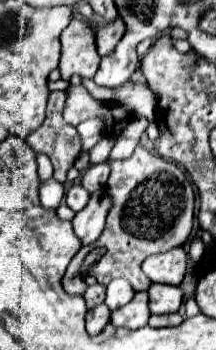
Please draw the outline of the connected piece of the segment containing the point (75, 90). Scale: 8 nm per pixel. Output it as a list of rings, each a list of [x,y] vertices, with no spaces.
[[[69,85],[65,93],[67,93],[65,121],[71,125],[79,125],[81,121],[89,118],[98,118],[104,123],[109,137],[119,137],[124,128],[131,122],[131,116],[128,112],[121,121],[114,121],[113,117],[117,111],[113,109],[113,103],[93,99],[83,85]]]

